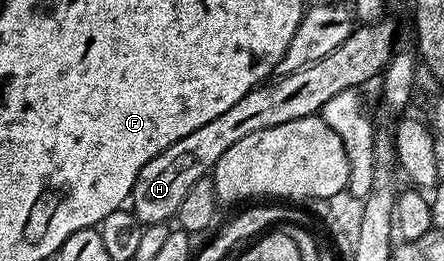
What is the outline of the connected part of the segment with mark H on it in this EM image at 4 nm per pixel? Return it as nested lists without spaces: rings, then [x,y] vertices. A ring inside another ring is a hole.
[[[384,18],[377,24],[356,27],[343,45],[333,50],[333,54],[321,58],[321,62],[313,62],[305,66],[305,70],[297,70],[288,76],[279,76],[275,85],[271,82],[260,84],[245,94],[237,106],[229,106],[229,110],[217,114],[213,122],[205,122],[205,126],[193,130],[193,134],[185,134],[185,138],[173,142],[173,146],[157,154],[157,158],[149,161],[141,174],[137,174],[129,201],[130,211],[144,226],[168,223],[178,217],[181,202],[197,178],[211,176],[221,154],[225,154],[229,146],[241,142],[241,138],[249,138],[249,134],[257,134],[257,130],[269,130],[269,126],[281,126],[281,122],[297,122],[297,118],[322,113],[329,98],[350,88],[362,89],[362,84],[369,83],[374,76],[376,79],[387,67],[396,47],[395,28],[389,20]]]

